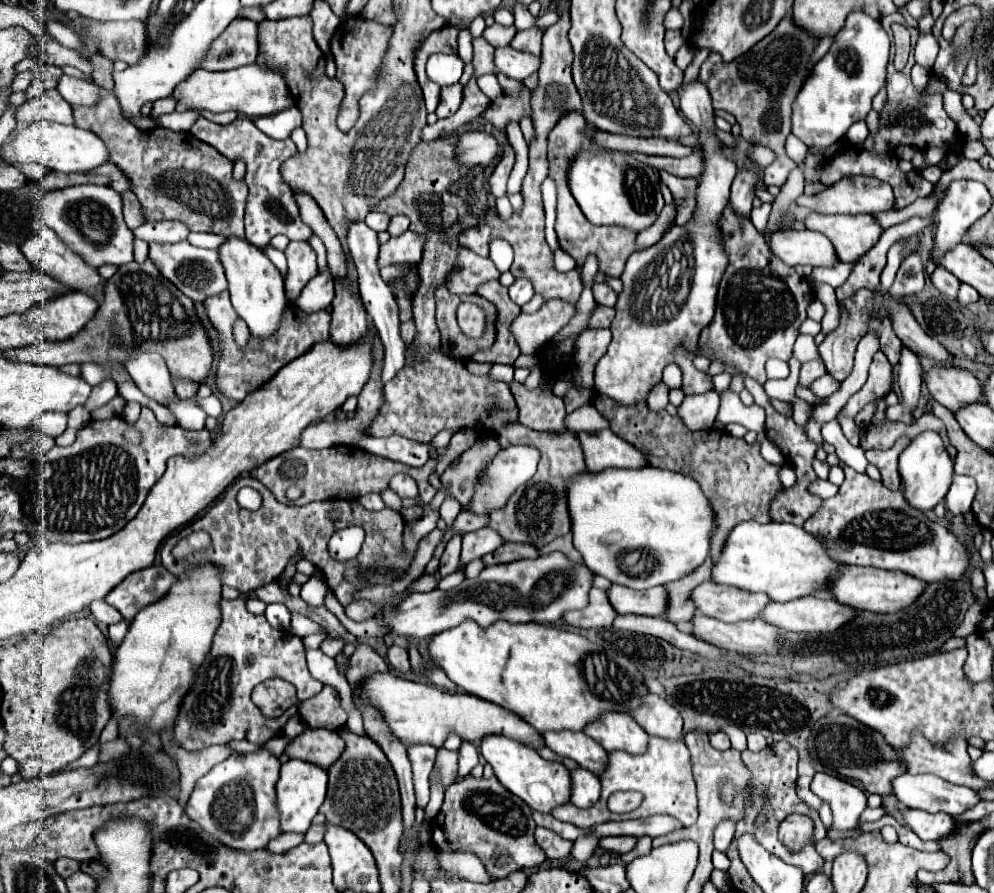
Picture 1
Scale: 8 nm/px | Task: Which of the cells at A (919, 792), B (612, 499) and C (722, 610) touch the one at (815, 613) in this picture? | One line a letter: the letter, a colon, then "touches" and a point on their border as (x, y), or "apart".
A: apart
B: apart
C: touches (763, 607)

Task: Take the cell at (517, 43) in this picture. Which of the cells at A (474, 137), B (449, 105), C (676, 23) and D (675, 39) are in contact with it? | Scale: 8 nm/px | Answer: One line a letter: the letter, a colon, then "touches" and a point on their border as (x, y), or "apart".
A: apart
B: apart
C: apart
D: apart

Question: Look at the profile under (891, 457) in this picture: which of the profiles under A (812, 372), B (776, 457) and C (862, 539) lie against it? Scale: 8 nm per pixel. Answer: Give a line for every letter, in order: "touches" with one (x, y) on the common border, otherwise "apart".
A: apart
B: apart
C: touches (889, 488)

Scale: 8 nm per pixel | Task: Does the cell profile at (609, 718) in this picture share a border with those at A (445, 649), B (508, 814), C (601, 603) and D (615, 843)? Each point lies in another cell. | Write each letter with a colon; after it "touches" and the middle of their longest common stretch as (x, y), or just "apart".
A: touches (605, 711)
B: apart
C: apart
D: apart

